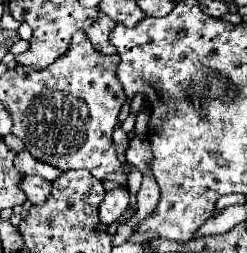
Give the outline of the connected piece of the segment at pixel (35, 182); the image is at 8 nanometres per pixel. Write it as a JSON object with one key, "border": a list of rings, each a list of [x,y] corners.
{"border":[[[25,176],[21,186],[23,186],[23,192],[27,194],[27,200],[33,204],[45,204],[51,194],[51,182],[37,176]]]}

